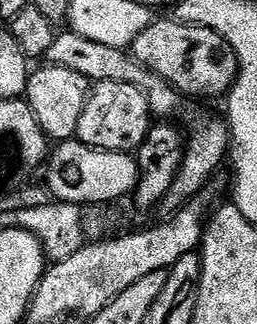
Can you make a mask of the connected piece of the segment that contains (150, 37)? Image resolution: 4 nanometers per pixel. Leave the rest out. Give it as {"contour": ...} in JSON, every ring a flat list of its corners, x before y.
{"contour":[[169,18,169,20,153,19,152,24,146,26,146,30,142,30,142,34,138,34,138,38,134,38,130,55,136,63,150,69,155,76,161,76,168,85,185,97,227,97,233,86,236,85,236,76,240,72,238,58,226,42,226,38,222,38,222,34,218,34,213,28,203,28,197,24,182,24,175,18]]}

